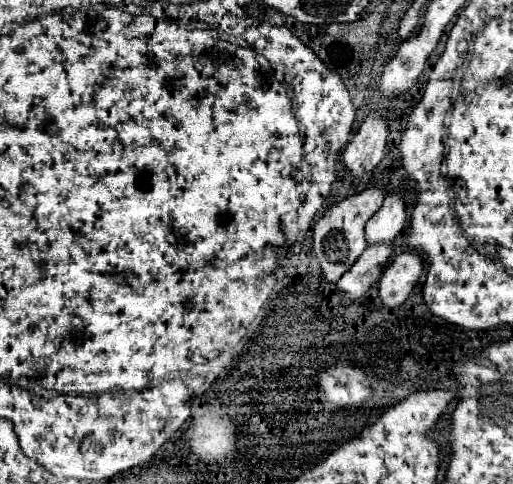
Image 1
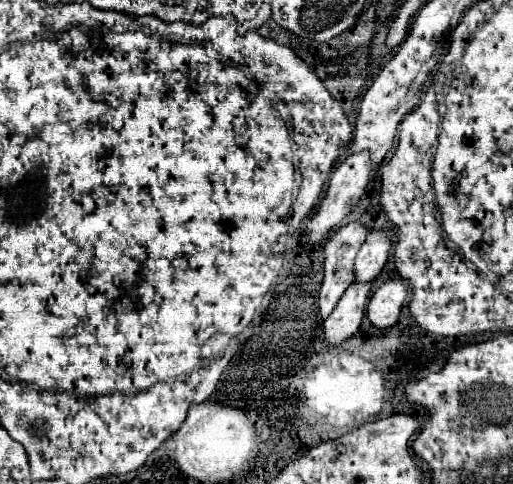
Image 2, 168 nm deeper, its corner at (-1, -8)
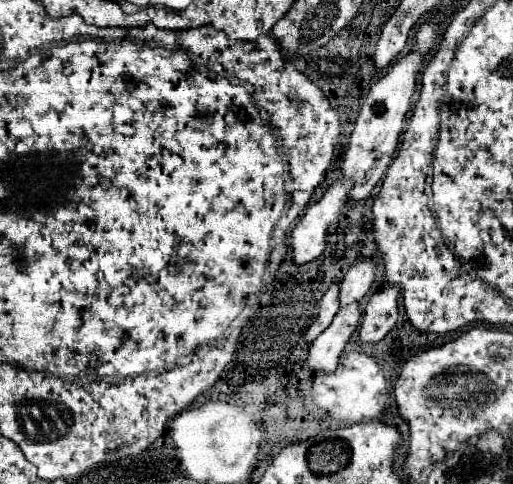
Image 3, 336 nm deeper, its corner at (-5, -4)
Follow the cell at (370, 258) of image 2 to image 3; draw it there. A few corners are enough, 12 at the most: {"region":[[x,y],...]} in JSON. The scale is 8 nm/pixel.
{"region":[[370,257],[348,269],[340,289],[342,307],[360,301],[374,283],[376,267]]}

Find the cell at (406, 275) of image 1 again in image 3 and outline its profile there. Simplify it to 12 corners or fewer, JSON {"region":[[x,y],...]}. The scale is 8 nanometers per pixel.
{"region":[[400,289],[376,291],[364,307],[360,341],[378,343],[398,321]]}

